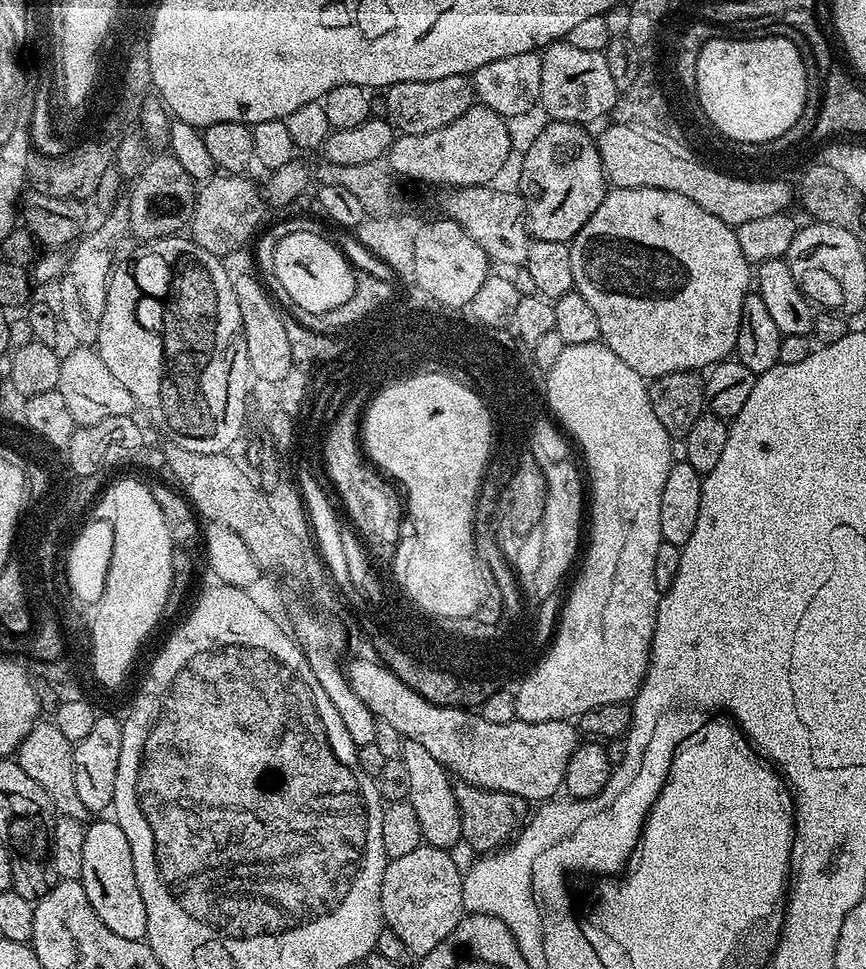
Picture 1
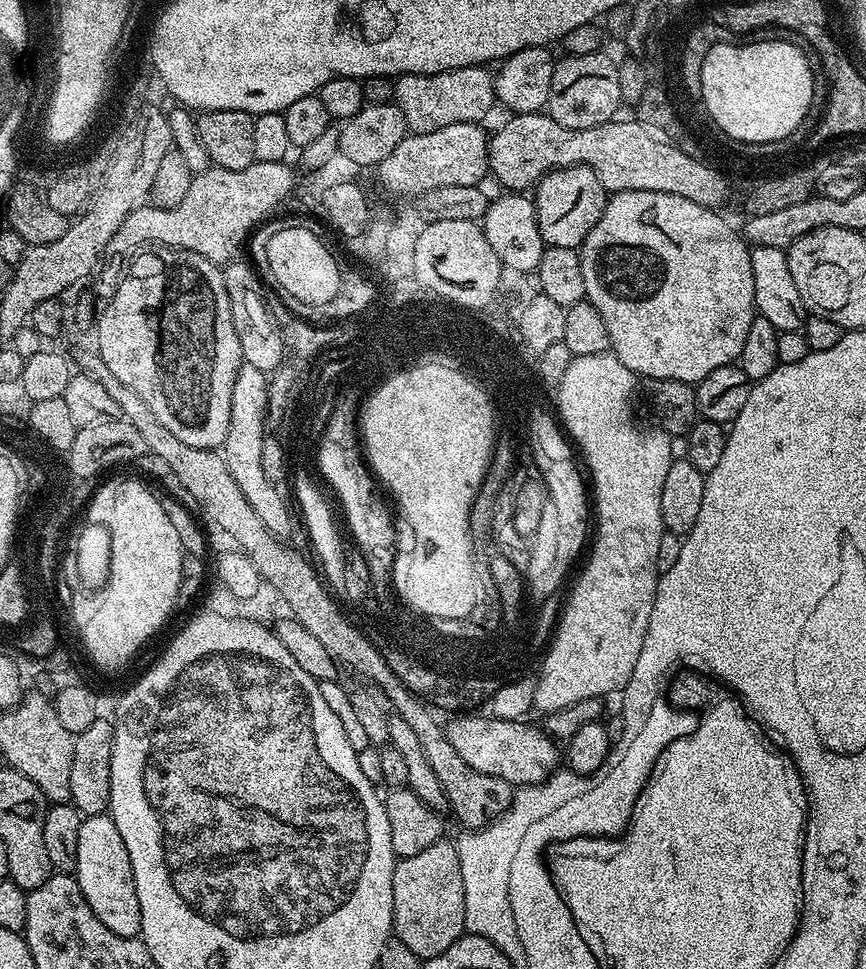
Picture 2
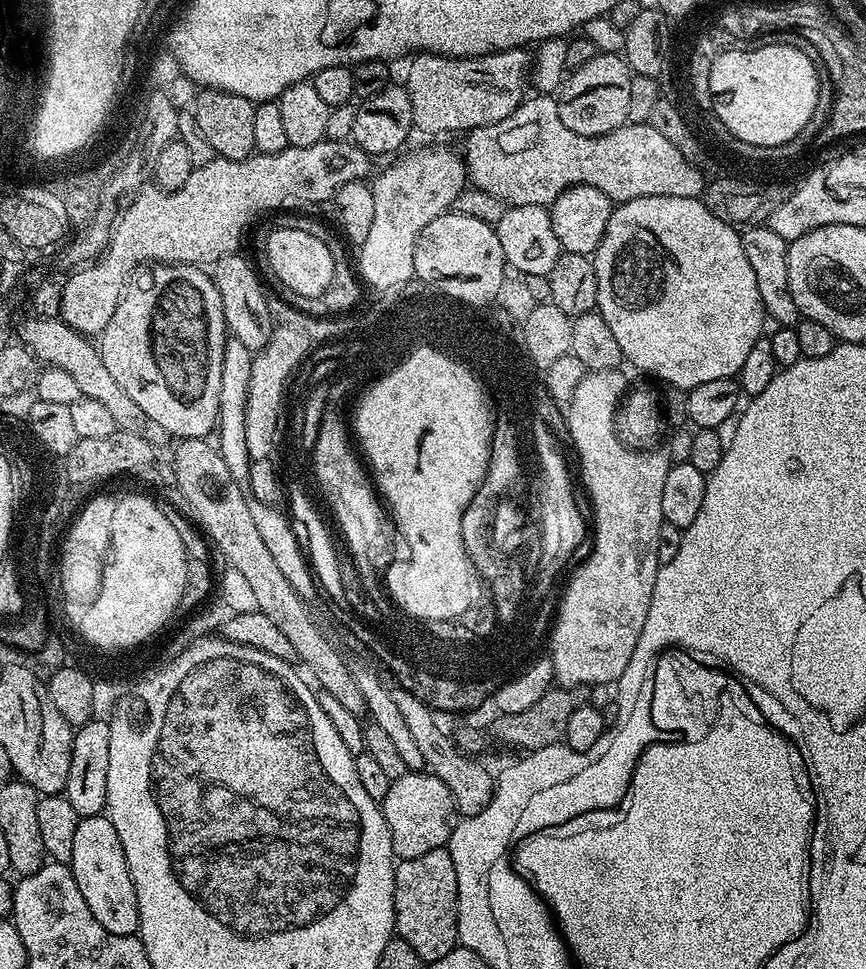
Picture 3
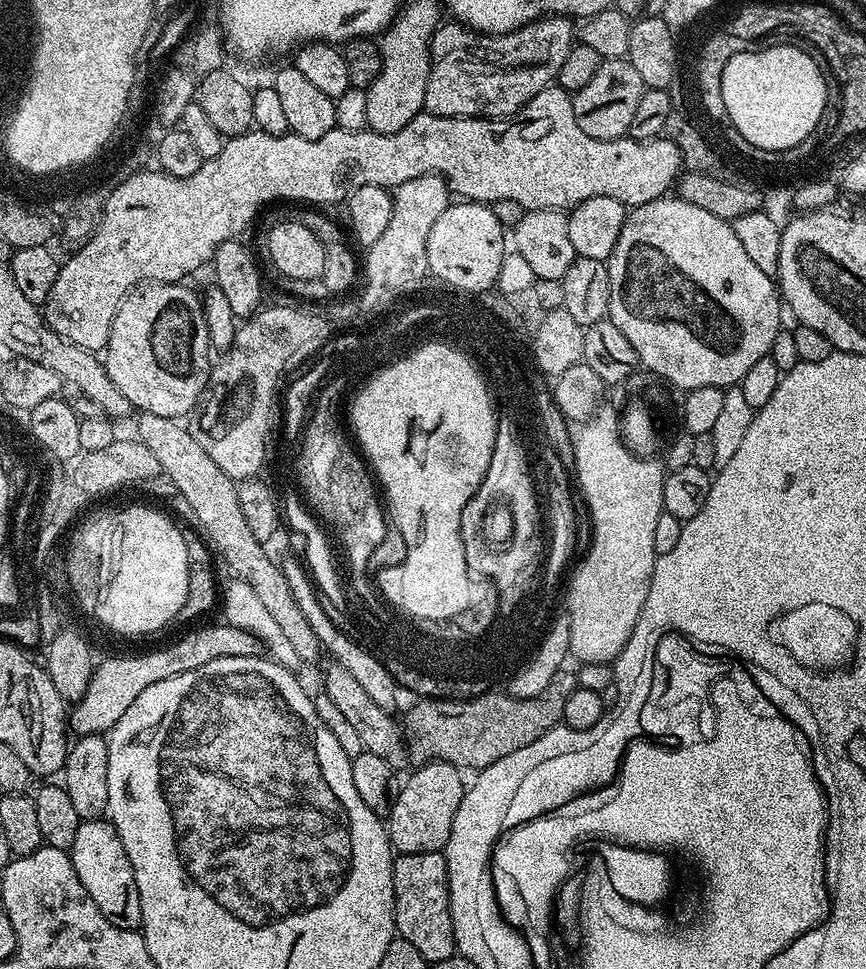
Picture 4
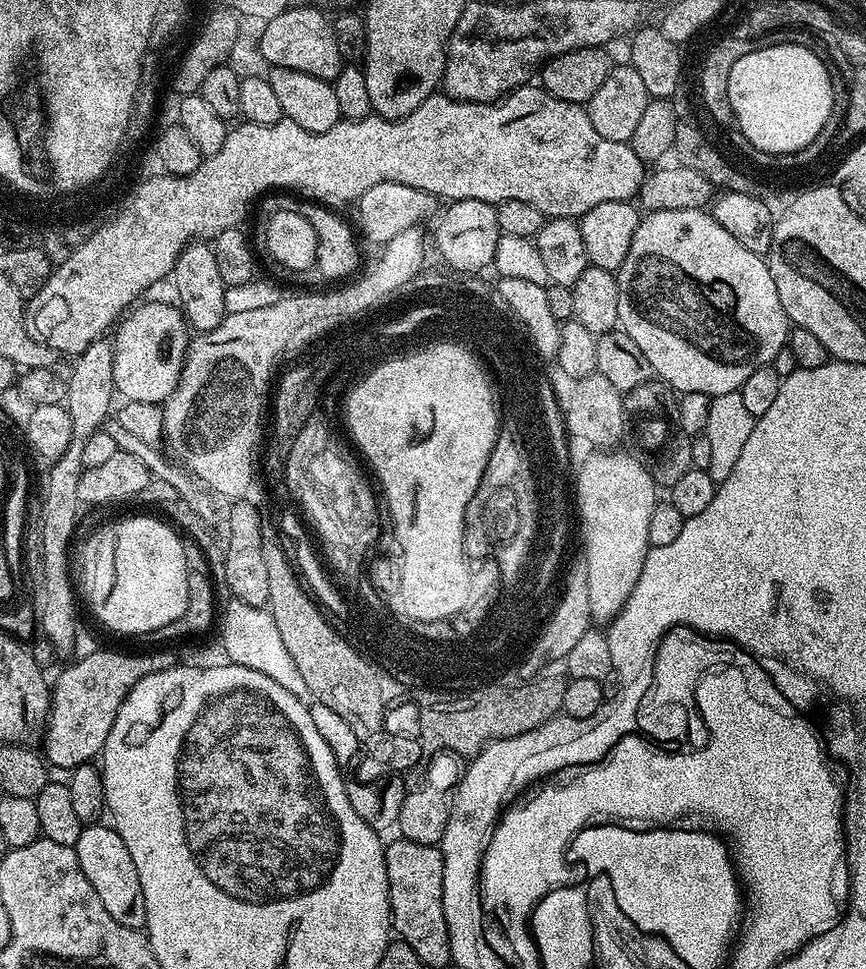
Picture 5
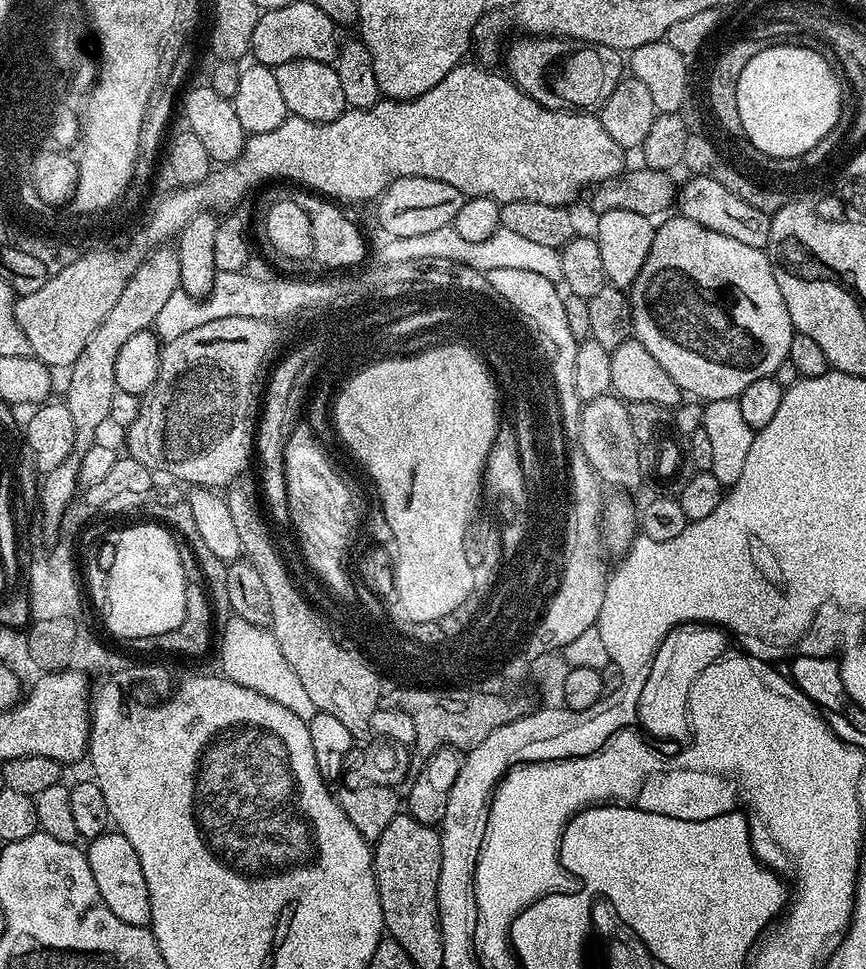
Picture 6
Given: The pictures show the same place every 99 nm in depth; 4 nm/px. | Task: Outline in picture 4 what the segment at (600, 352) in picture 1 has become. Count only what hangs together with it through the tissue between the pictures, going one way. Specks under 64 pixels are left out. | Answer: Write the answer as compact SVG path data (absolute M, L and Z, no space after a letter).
M597 415L595 418L589 419L587 423L583 425L584 428L580 433L575 433L574 436L574 444L576 440L576 476L580 479L580 488L584 491L584 500L588 503L588 512L592 515L592 545L588 548L588 553L584 556L584 561L581 562L580 565L576 568L576 573L572 576L572 585L568 588L568 613L566 613L566 619L568 621L568 625L570 626L570 652L573 657L577 656L578 659L581 660L584 664L606 664L606 666L611 665L613 661L619 656L620 651L626 646L626 642L630 638L630 634L634 630L634 626L638 622L638 614L642 614L642 606L646 602L646 594L650 590L650 578L654 574L654 566L656 565L656 551L654 550L654 529L658 526L658 518L660 517L660 513L664 511L664 478L666 475L666 468L663 463L659 459L656 458L645 458L642 456L635 456L634 454L630 454L628 452L628 444L625 443L623 439L618 435L617 429L614 427L613 421L612 424L607 420L606 417Z

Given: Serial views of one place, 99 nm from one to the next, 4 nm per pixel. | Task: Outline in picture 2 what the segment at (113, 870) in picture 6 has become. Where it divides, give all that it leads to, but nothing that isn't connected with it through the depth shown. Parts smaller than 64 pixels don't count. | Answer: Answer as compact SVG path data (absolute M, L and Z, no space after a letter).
M111 815L86 816L78 826L78 862L75 878L86 902L90 902L90 910L106 926L106 930L114 930L119 936L139 937L142 910L138 906L138 890L134 886L134 870L130 866L130 854L126 854L126 842L122 842L122 834L118 834L118 826L114 826Z

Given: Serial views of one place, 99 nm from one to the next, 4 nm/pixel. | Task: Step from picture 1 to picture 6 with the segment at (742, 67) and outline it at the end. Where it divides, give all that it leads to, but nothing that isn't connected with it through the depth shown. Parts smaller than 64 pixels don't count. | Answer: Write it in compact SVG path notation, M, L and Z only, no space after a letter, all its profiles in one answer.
M788 45L762 50L738 74L739 131L766 156L790 159L804 155L838 122L839 81L826 59L814 50Z

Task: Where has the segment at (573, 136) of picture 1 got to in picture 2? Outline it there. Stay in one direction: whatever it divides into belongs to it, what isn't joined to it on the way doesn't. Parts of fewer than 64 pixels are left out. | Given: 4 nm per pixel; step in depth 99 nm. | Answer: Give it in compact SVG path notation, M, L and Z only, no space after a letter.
M584 164L545 172L534 189L538 230L545 245L550 248L579 249L586 234L590 234L590 230L594 230L598 223L598 218L602 218L602 210L608 205L608 197L609 193L604 191L602 182L598 182L598 174L594 174L594 170Z

